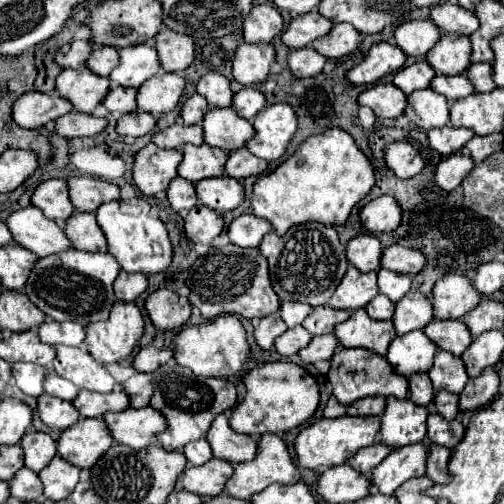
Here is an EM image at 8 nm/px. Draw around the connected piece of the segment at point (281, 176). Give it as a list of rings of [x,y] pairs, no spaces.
[[[329,128],[323,134],[309,136],[297,146],[297,152],[279,164],[273,172],[263,174],[253,184],[253,214],[271,222],[277,234],[285,234],[295,224],[321,222],[343,224],[351,208],[365,198],[375,184],[375,172],[365,154],[357,148],[351,134],[341,128]]]

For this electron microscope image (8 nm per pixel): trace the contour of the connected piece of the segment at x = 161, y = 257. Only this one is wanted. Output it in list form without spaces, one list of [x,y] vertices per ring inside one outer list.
[[[131,198],[131,206],[123,204],[121,200],[111,200],[97,208],[97,224],[103,230],[109,246],[109,254],[119,262],[125,272],[143,272],[155,274],[163,272],[171,264],[171,244],[167,236],[167,228],[159,218],[151,216],[151,206],[143,198]]]

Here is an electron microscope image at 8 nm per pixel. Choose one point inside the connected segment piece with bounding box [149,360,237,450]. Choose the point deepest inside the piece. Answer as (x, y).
(189, 403)

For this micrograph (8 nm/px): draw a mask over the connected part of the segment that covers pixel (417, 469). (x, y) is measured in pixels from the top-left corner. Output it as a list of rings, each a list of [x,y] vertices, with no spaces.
[[[413,444],[413,446],[397,448],[377,468],[373,468],[369,482],[381,494],[389,496],[405,480],[425,474],[425,458],[427,458],[427,446],[425,444]]]

